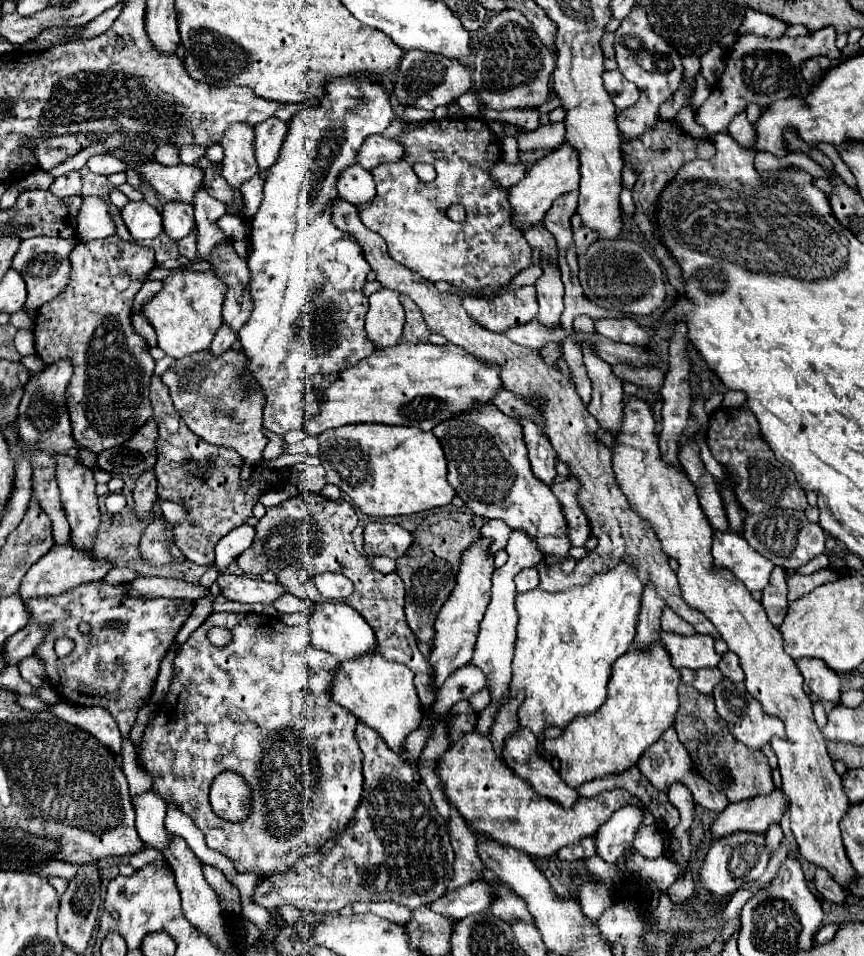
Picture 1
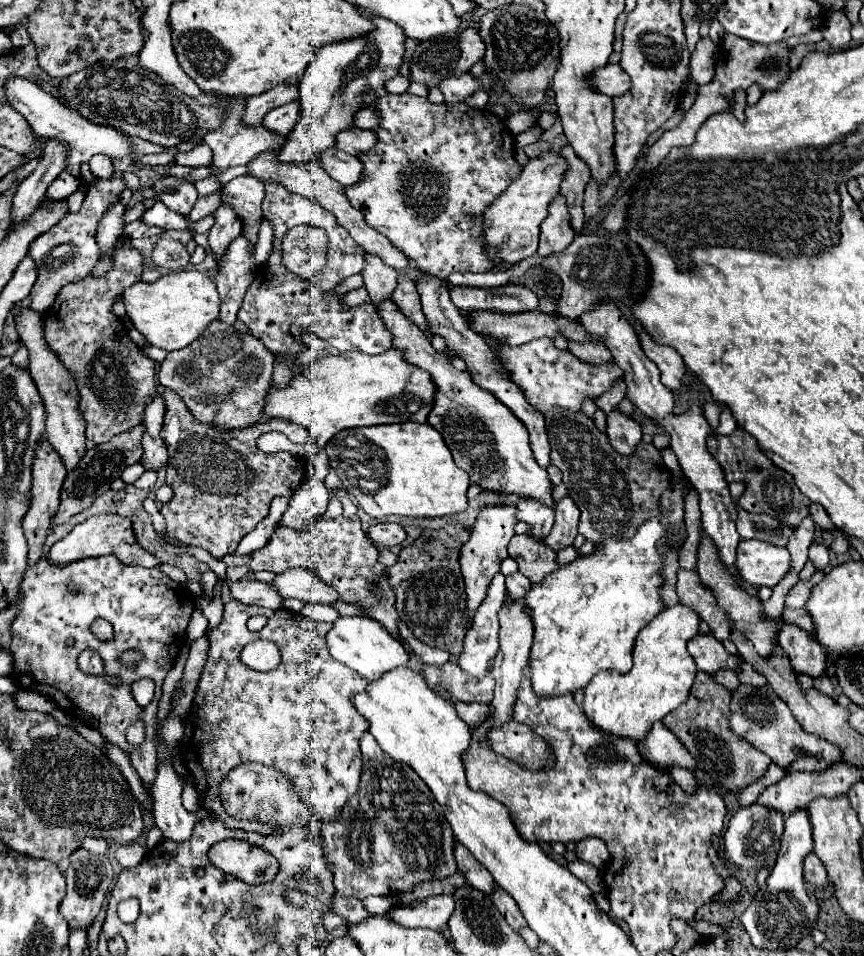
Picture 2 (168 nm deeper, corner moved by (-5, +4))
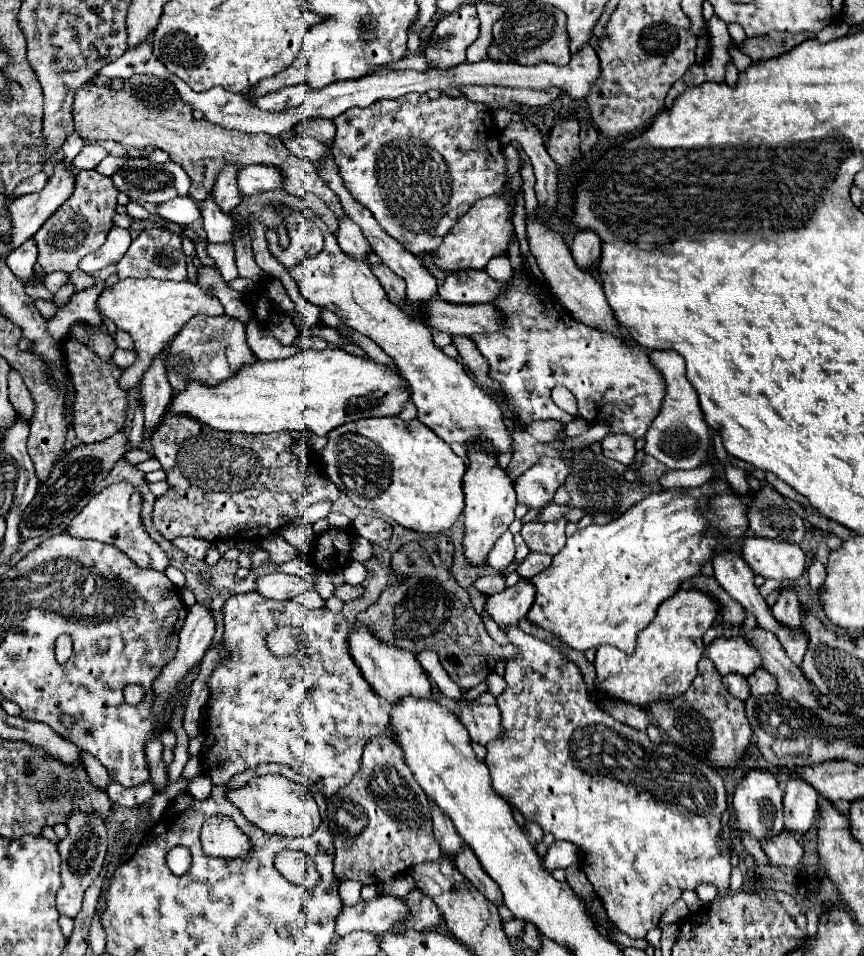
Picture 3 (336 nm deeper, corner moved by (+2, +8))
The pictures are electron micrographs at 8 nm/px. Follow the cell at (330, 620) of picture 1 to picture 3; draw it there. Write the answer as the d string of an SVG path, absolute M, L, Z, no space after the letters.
M353 628L349 632L347 642L349 642L349 652L351 652L353 662L359 666L363 678L371 684L371 688L375 690L377 696L385 698L391 704L397 704L397 700L407 694L413 694L419 698L431 696L431 682L429 682L425 670L421 668L421 664L415 660L413 652L385 644L369 628L359 628L359 630Z

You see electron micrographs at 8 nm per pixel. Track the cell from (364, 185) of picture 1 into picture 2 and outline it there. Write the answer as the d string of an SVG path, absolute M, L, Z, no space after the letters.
M326 148L326 152L318 156L318 162L326 170L326 174L332 176L342 186L350 186L360 180L362 162L358 162L356 156L340 152L338 148Z

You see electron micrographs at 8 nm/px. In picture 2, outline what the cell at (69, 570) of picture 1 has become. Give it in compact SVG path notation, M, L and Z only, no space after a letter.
M114 514L90 516L88 520L76 524L68 536L58 540L50 548L48 560L58 566L64 566L74 560L96 558L96 556L104 556L104 554L116 554L120 558L120 562L132 564L132 566L142 566L142 568L154 568L160 564L160 560L156 556L150 556L150 552L140 548L138 540L134 540L134 530L130 528L130 520L126 520L126 516L114 516Z

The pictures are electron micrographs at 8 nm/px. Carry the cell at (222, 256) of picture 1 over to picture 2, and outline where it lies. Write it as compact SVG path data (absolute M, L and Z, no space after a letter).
M220 204L218 210L214 212L214 226L210 228L210 236L208 236L208 242L210 242L210 248L212 252L216 254L216 260L220 260L220 256L226 252L226 246L236 238L240 236L242 232L242 224L238 220L238 214L234 212L234 208L226 206L226 204Z

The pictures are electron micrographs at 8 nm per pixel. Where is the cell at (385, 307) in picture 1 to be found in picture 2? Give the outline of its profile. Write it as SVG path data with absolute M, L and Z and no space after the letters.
M366 254L366 268L362 270L362 276L364 276L364 288L368 290L370 300L374 304L390 298L398 284L398 272L388 264L382 264L378 256Z

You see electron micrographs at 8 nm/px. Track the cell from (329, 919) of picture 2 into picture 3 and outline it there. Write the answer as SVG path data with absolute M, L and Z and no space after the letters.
M377 896L367 902L359 902L351 908L343 908L337 916L337 934L345 936L353 930L367 930L373 934L395 930L411 916L411 906L405 898Z

